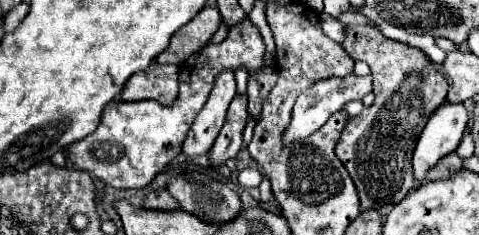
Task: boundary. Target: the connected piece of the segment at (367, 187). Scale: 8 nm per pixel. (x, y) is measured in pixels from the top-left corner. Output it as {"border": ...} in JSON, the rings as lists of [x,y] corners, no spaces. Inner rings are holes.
{"border":[[[373,25],[349,27],[343,49],[355,61],[365,61],[371,67],[375,103],[349,119],[335,153],[357,187],[361,211],[397,205],[415,187],[411,167],[413,149],[433,111],[447,99],[447,79],[421,49],[387,39]]]}

